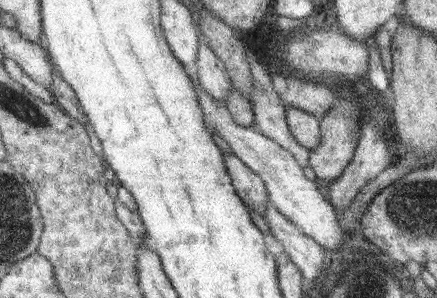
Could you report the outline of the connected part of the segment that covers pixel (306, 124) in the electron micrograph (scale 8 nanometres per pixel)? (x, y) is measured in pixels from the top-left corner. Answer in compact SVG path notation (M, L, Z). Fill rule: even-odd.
M287 107L287 123L297 137L297 141L311 151L317 149L323 141L323 131L321 131L321 119L315 117L313 113L307 113L299 107Z

